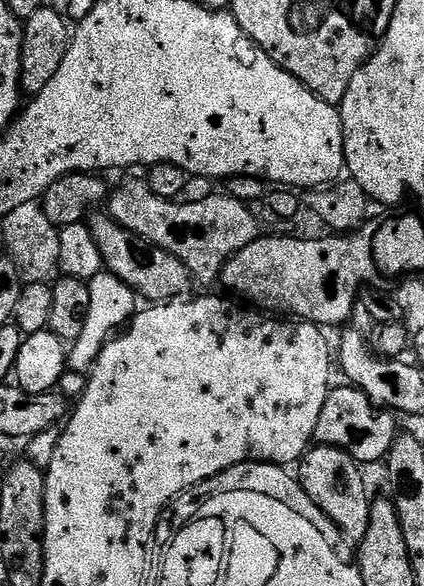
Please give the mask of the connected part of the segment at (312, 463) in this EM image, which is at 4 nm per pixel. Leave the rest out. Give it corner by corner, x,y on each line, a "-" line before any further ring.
327,445
311,448
296,465
296,476
303,491
351,543
361,543
368,531
372,500
371,494
366,494
366,481
358,469
361,469
359,462
354,460
351,453

